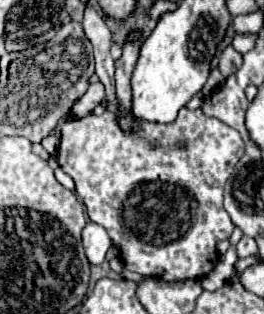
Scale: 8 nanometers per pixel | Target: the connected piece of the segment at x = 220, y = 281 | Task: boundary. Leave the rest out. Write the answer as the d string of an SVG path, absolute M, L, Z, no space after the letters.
M237 227L229 238L231 246L226 254L221 255L212 272L201 278L201 284L204 290L214 291L222 288L231 277L234 265L238 260L236 246L243 236L243 232Z

